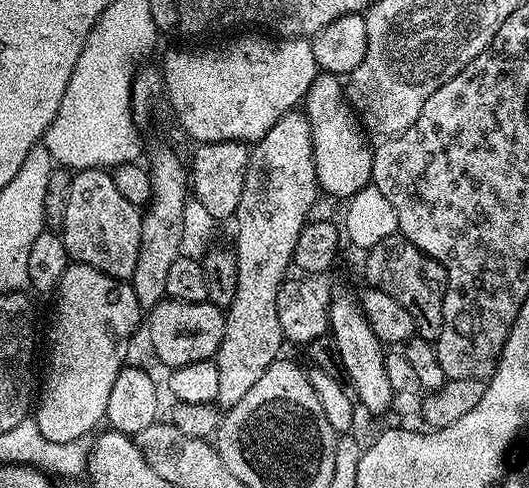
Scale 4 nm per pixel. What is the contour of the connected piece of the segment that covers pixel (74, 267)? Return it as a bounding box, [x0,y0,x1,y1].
[32,262,144,444]

